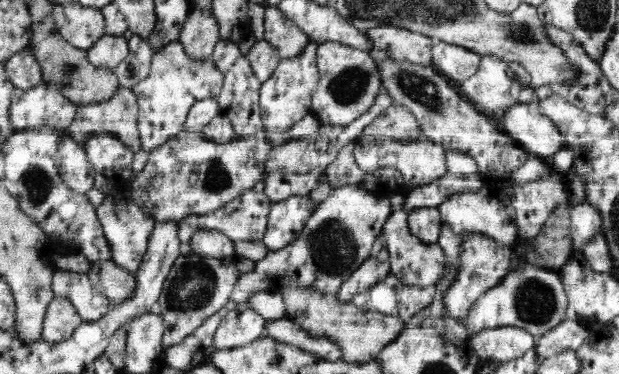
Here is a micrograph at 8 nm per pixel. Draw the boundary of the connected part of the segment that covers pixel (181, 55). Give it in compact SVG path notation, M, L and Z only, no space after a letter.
M179 42L167 46L152 57L150 73L145 80L132 86L139 105L139 140L143 153L148 156L155 153L171 137L186 133L187 118L195 102L216 98L224 85L224 74L211 60L208 62L190 62Z

